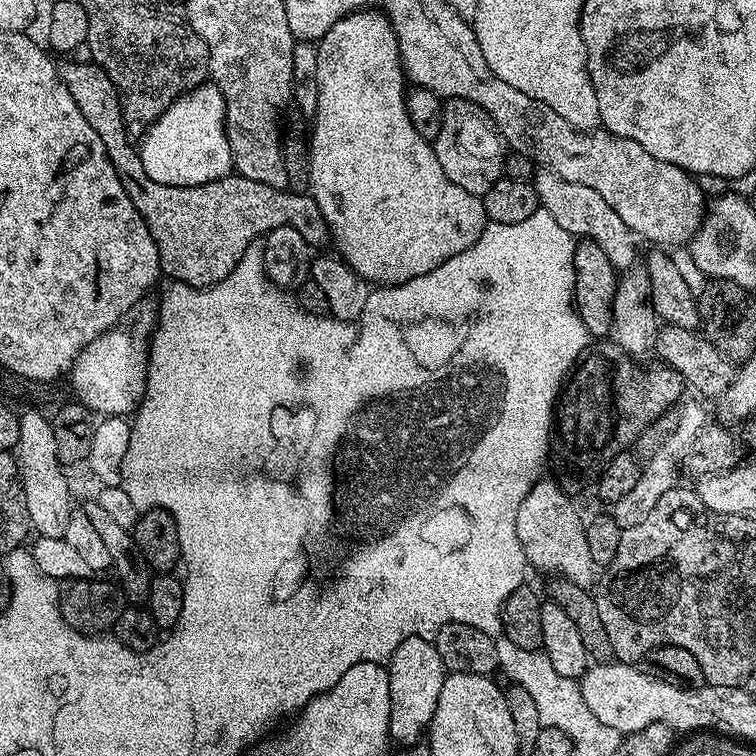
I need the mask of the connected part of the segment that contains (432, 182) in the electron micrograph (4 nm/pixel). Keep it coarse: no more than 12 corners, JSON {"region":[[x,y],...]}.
{"region":[[379,10],[316,44],[309,189],[372,286],[489,223],[410,126]]}

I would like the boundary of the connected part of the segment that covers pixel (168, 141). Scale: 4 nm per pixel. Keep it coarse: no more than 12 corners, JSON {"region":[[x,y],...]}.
{"region":[[204,82],[139,141],[152,180],[193,188],[233,167],[224,99]]}

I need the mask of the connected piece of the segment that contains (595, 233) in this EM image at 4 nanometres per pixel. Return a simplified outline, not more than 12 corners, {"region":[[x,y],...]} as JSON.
{"region":[[546,167],[540,208],[618,270],[637,263],[636,233],[590,186]]}

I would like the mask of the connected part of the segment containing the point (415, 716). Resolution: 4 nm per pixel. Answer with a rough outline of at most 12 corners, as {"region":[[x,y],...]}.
{"region":[[404,640],[386,664],[389,737],[427,733],[446,669],[435,643]]}

